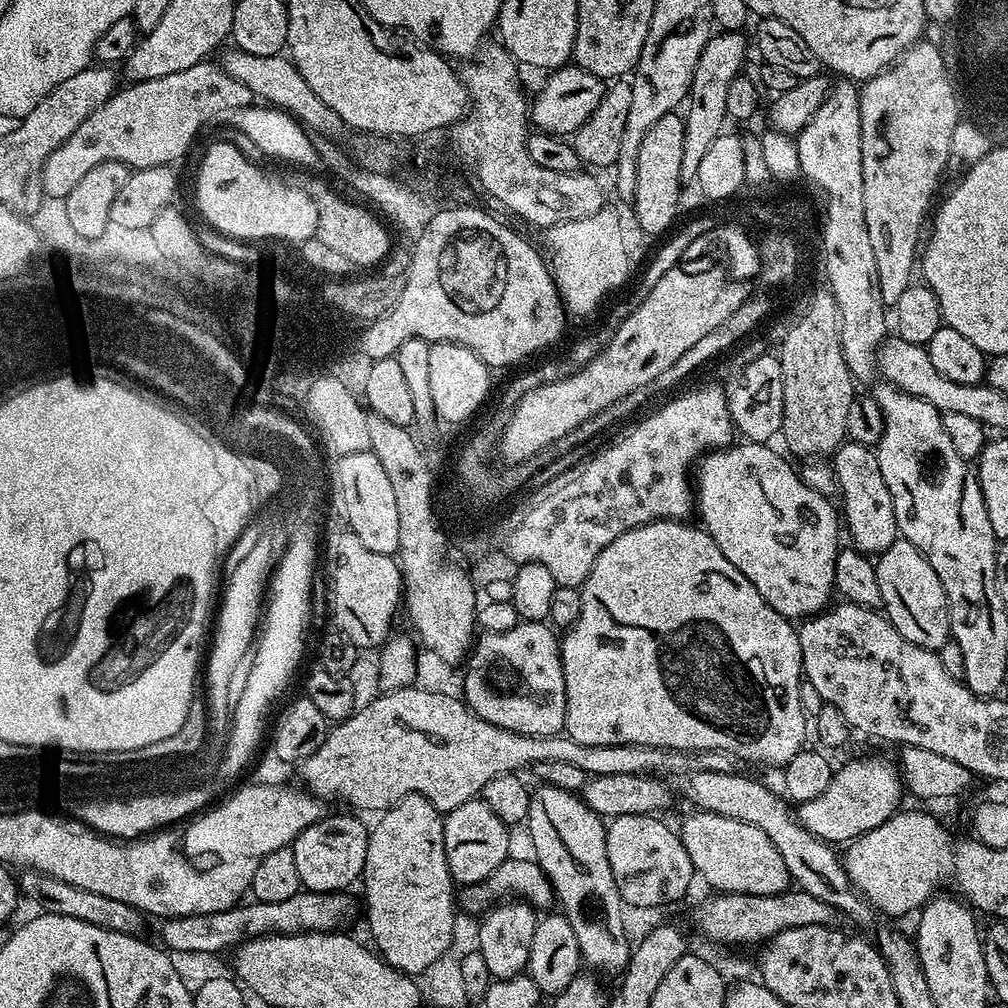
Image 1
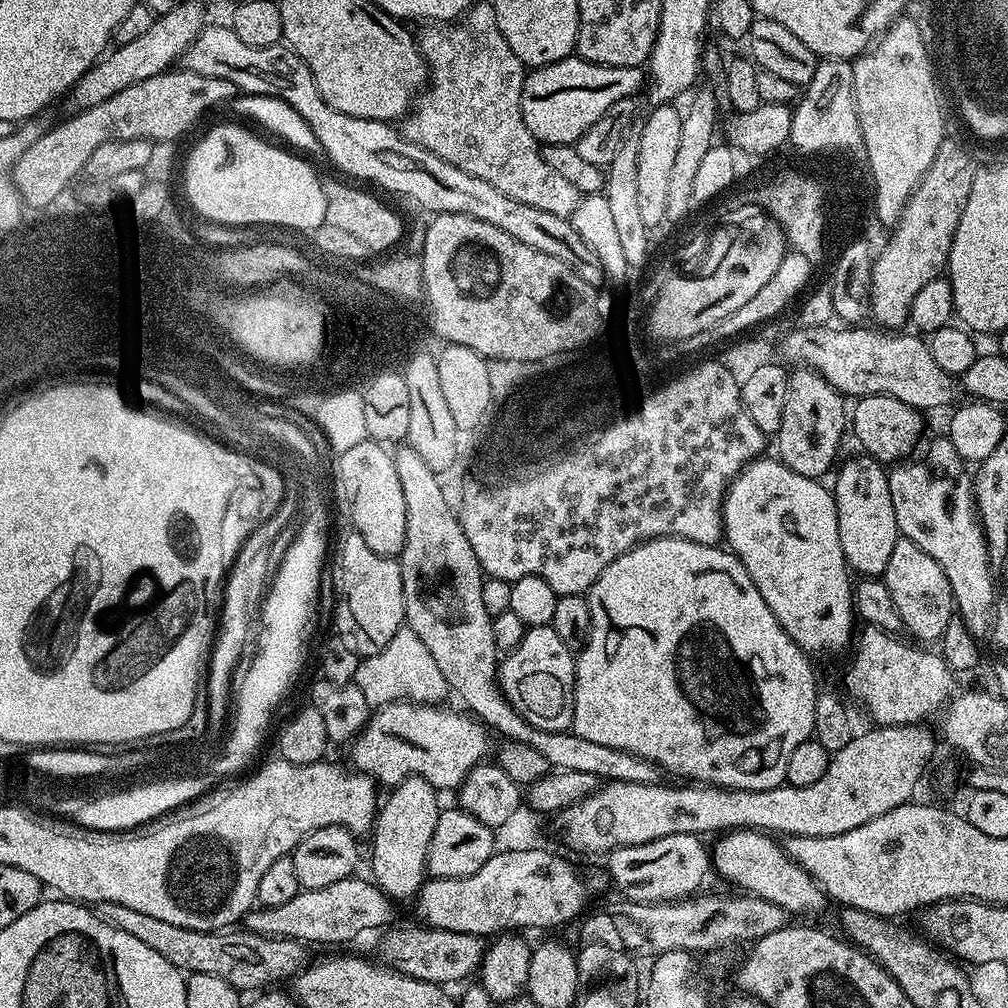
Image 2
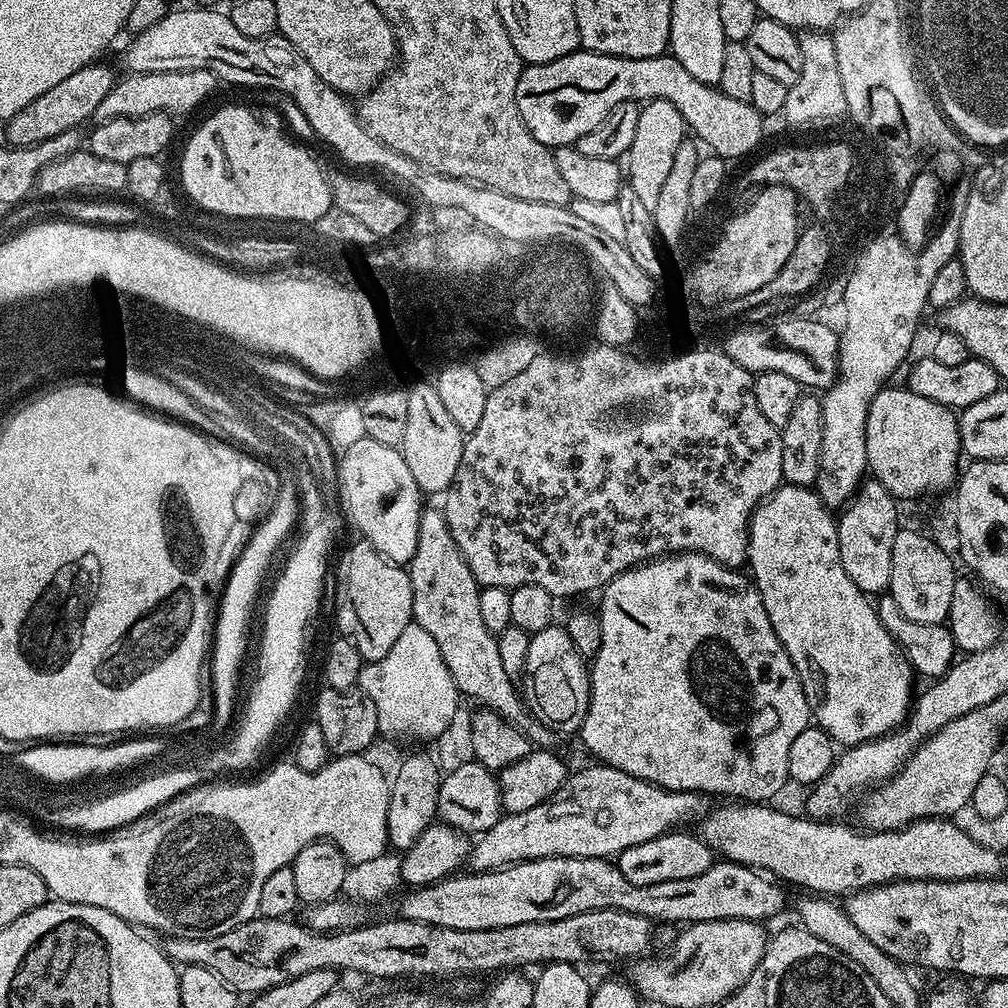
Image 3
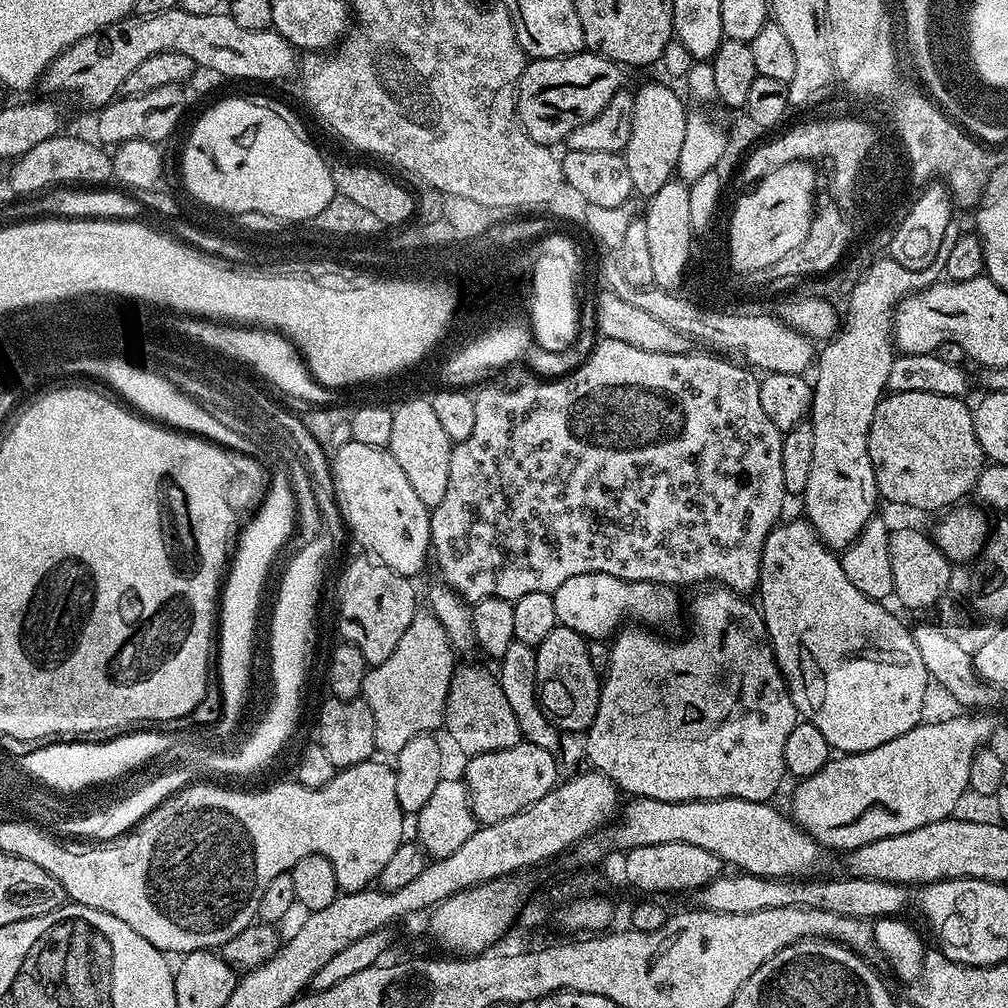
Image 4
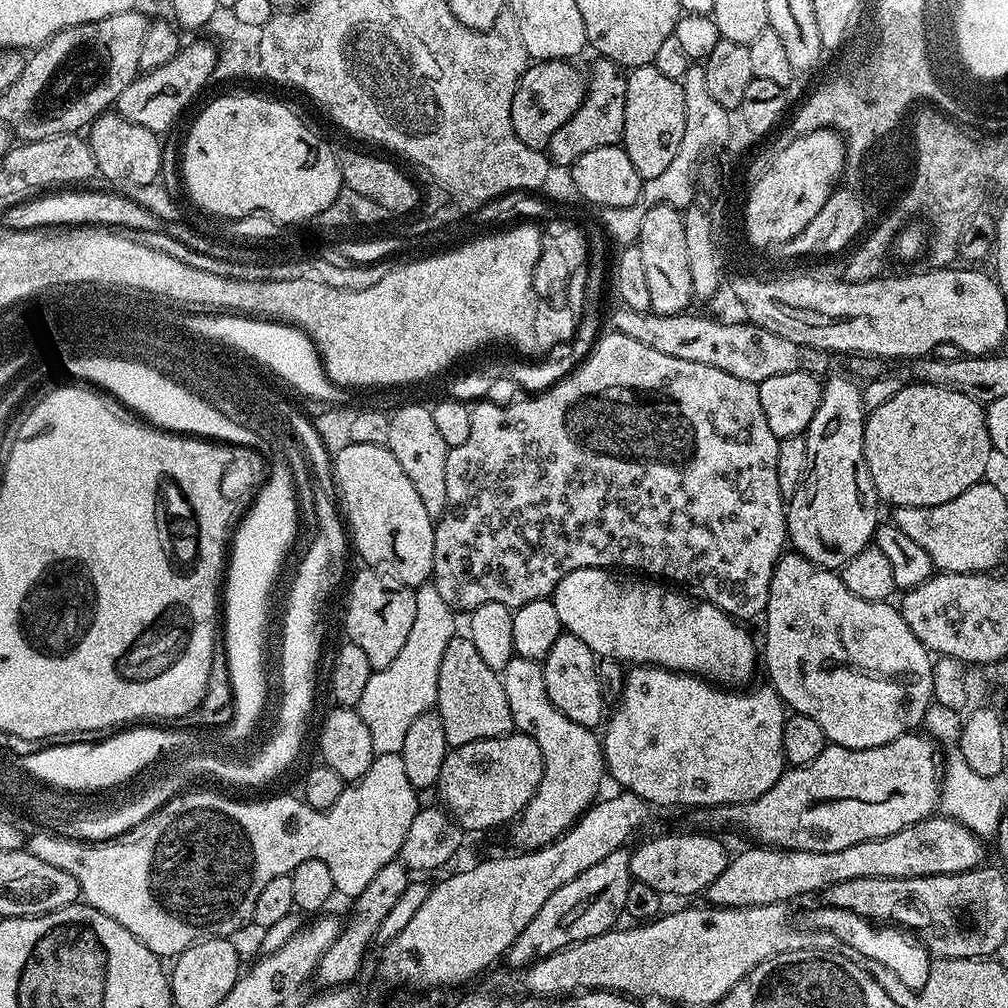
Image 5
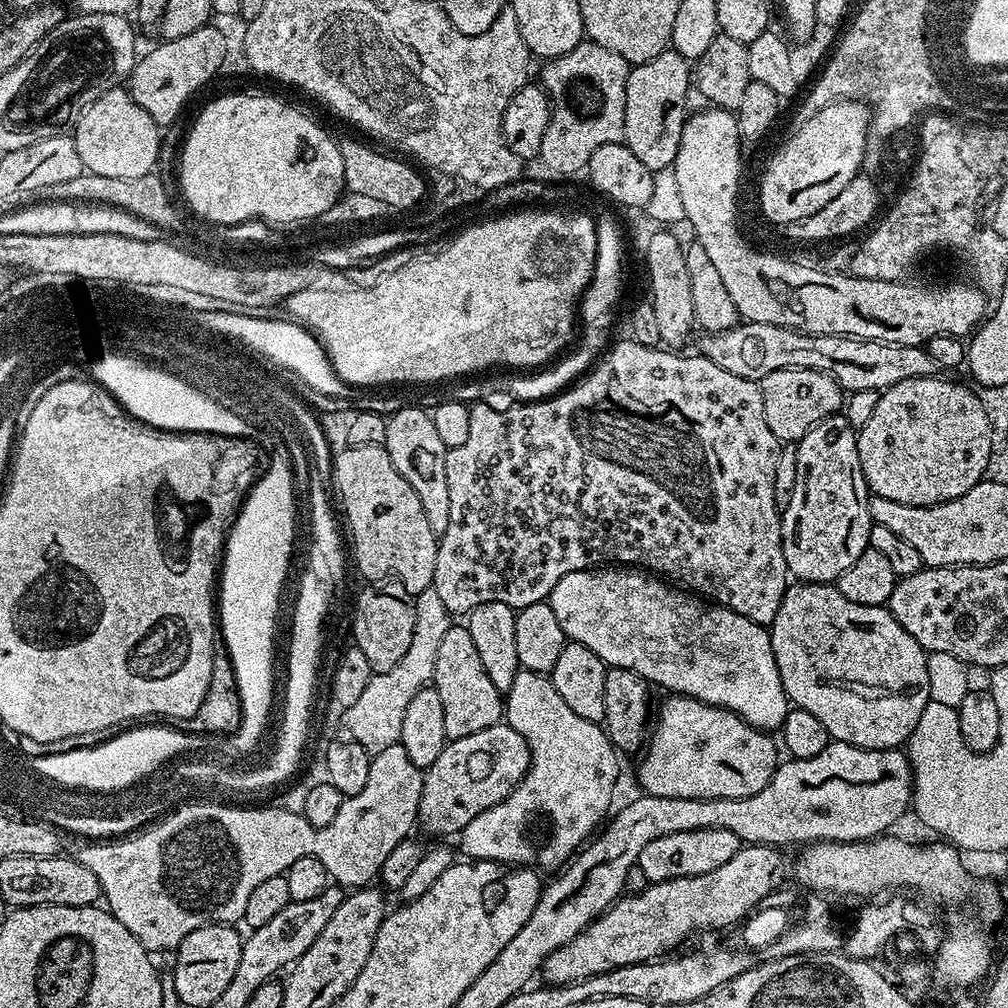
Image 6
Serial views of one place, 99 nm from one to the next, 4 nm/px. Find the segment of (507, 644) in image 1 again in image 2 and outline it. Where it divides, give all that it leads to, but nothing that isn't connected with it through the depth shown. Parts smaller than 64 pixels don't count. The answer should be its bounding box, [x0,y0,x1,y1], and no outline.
[498,626,576,732]

